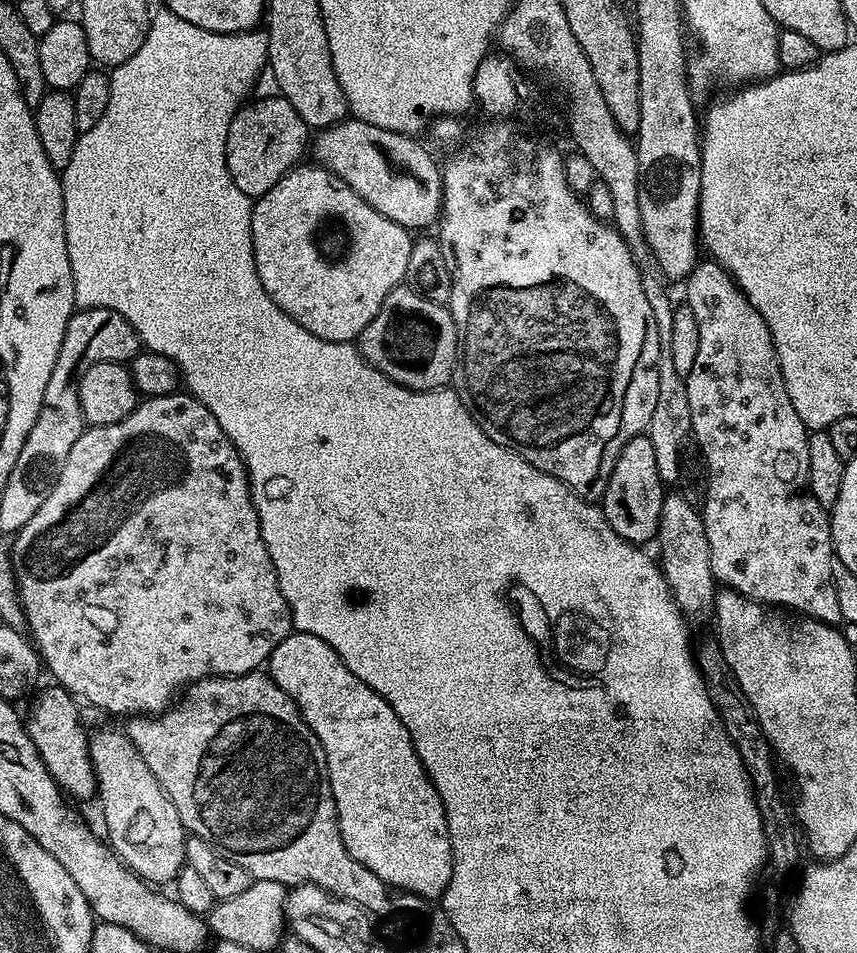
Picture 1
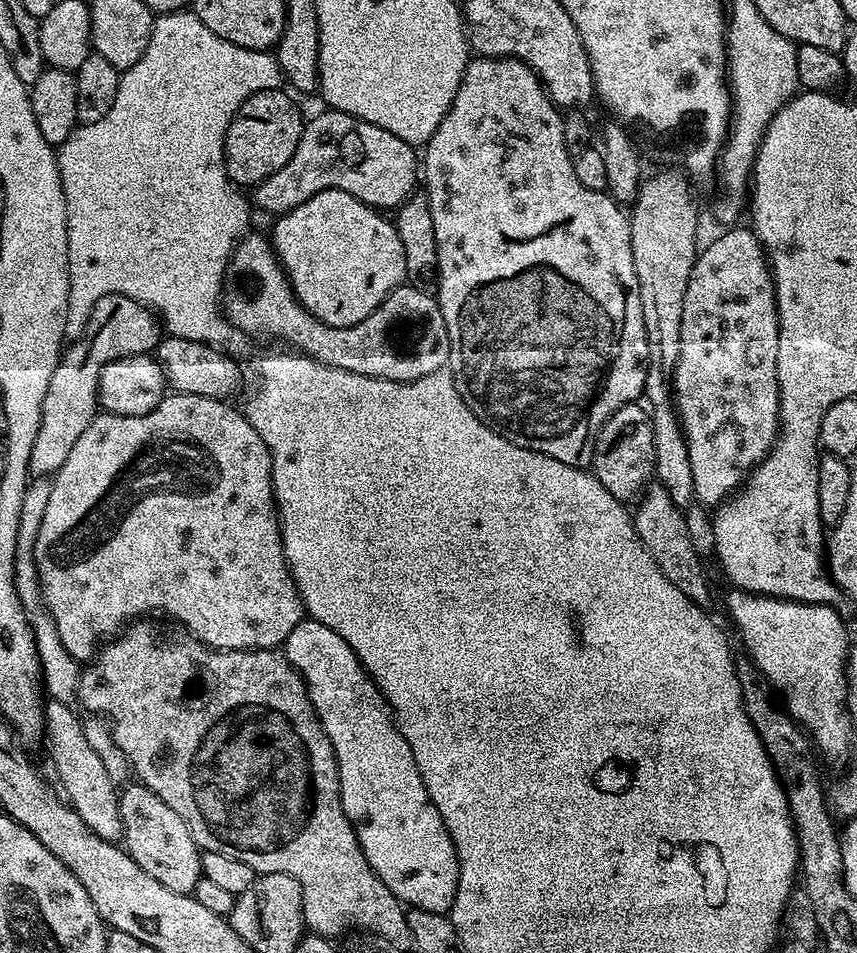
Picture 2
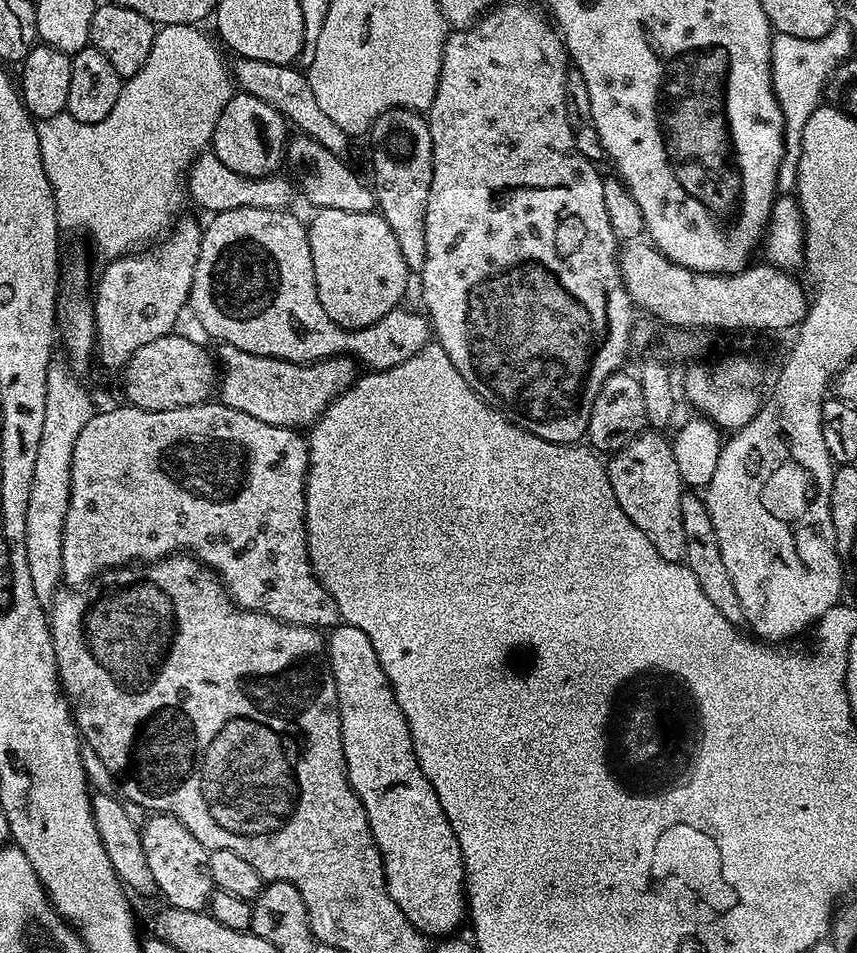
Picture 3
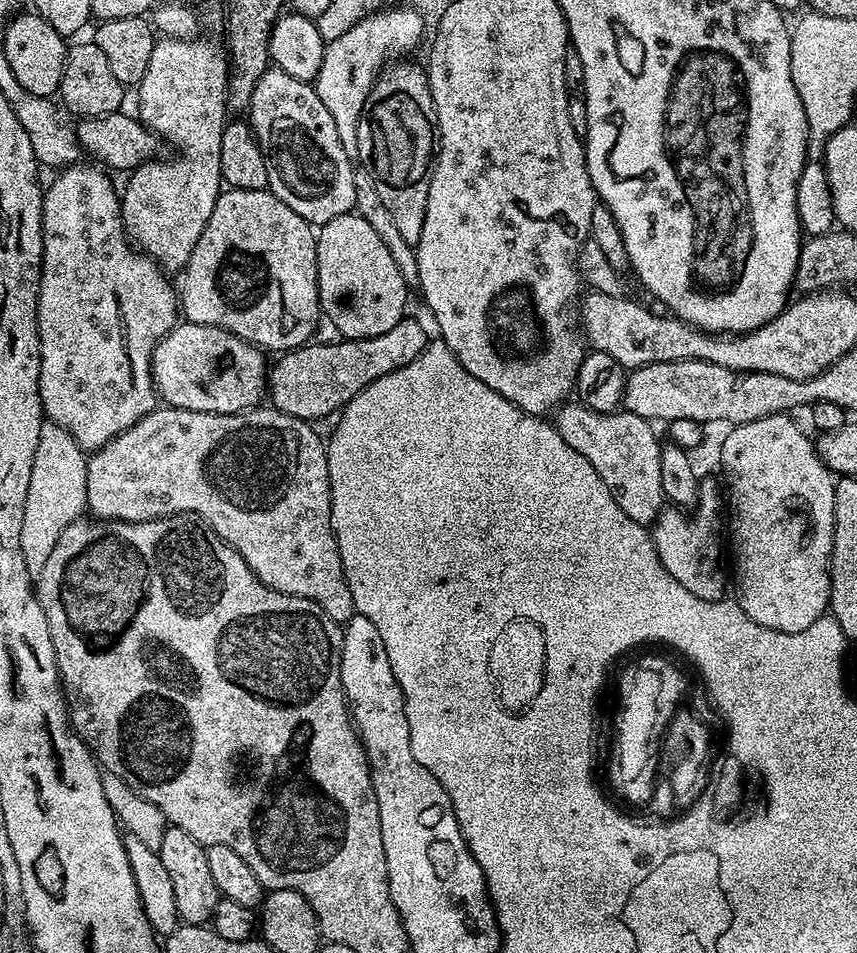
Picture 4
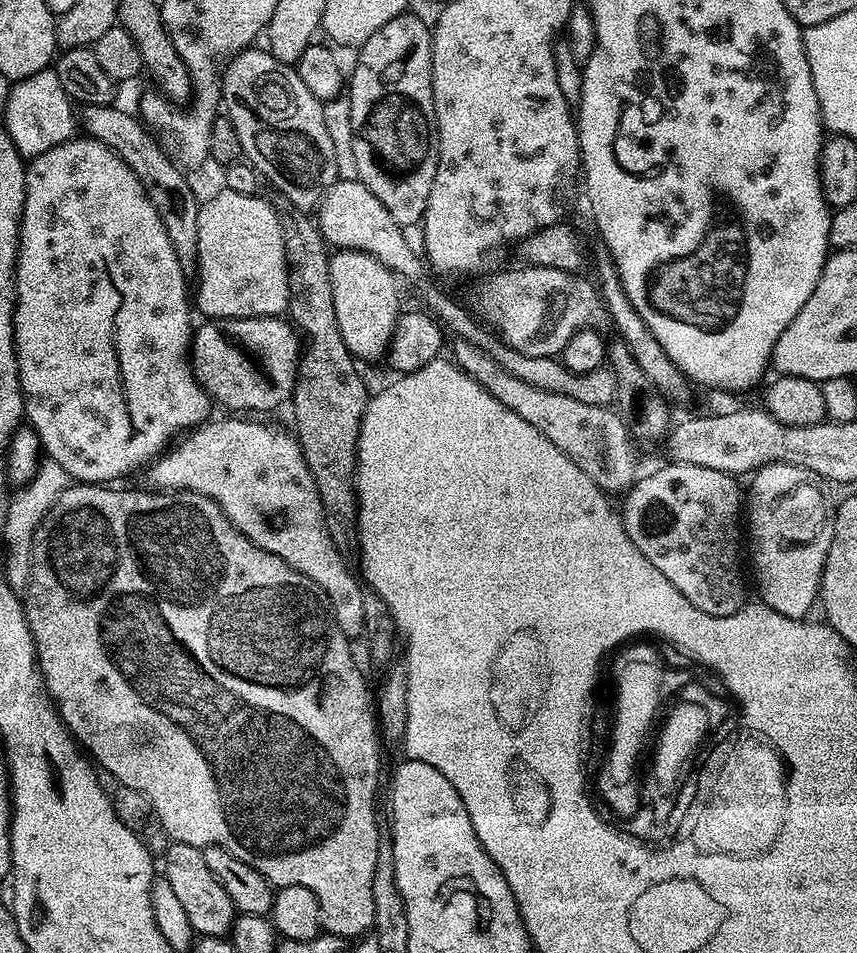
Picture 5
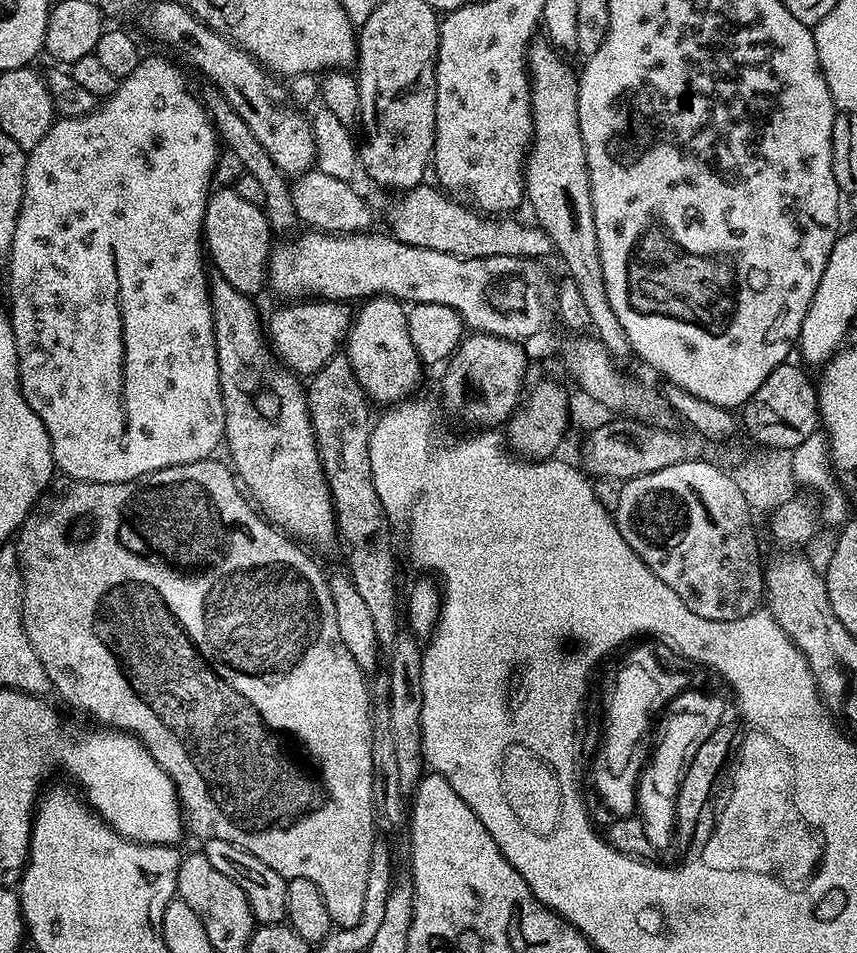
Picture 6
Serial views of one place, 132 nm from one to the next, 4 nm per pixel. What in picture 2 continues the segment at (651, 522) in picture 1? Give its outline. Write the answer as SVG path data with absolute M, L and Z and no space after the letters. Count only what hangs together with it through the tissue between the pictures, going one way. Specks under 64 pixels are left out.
M640 402L622 406L596 433L591 471L598 478L598 482L602 482L602 486L606 486L610 494L614 494L614 498L632 502L645 491L649 483L648 476L650 480L655 467L654 430L649 409Z

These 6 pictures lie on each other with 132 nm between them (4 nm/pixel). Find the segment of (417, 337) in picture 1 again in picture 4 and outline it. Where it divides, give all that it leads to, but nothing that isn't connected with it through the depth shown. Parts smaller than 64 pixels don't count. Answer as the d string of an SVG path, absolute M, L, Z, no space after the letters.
M228 188L221 191L218 202L214 202L214 214L210 214L210 222L206 222L206 230L202 230L202 238L198 238L198 246L194 246L194 254L190 254L188 265L184 268L182 279L184 285L178 288L178 304L182 309L182 316L187 323L205 324L206 326L218 326L246 342L255 344L265 353L283 354L300 348L309 343L312 336L322 324L322 309L320 307L320 291L318 290L318 278L316 277L316 242L318 236L313 225L302 219L277 198L272 191L259 188L258 190L242 190L241 188Z

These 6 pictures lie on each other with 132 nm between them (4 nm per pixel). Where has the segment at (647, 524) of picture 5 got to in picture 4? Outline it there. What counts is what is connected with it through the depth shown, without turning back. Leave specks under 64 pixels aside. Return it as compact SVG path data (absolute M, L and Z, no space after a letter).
M704 480L700 485L700 503L695 509L696 517L691 520L687 511L669 507L661 511L651 525L652 541L656 543L658 558L670 574L670 578L682 582L690 594L703 600L725 599L724 572L720 569L720 544L712 535L716 532L716 515L722 508L722 492L716 489L712 480Z

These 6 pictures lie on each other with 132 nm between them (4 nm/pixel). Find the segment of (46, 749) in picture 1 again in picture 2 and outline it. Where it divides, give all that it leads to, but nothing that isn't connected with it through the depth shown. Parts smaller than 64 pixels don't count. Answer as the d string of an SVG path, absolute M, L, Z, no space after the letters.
M54 699L44 705L44 730L48 752L54 770L60 780L59 787L72 808L84 821L87 828L93 830L103 840L113 842L123 837L121 810L117 785L110 781L106 766L99 760L98 754L91 749L82 733L82 720L72 711L73 707Z

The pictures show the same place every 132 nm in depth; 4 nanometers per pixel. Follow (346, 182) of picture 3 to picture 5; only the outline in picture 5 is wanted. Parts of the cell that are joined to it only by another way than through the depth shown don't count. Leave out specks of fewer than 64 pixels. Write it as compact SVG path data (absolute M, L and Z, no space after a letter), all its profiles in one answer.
M249 46L242 52L237 52L223 65L222 75L220 77L220 94L222 97L222 108L226 113L228 120L234 126L238 134L238 142L241 143L243 157L252 164L257 173L264 177L276 188L274 189L279 195L287 198L296 208L305 210L317 207L322 201L323 196L329 188L335 183L339 176L337 174L337 158L334 157L334 142L330 142L330 133L326 130L326 118L324 117L324 104L310 90L306 90L306 82L302 82L299 71L291 64L284 64L278 58L272 56L272 53L263 47Z

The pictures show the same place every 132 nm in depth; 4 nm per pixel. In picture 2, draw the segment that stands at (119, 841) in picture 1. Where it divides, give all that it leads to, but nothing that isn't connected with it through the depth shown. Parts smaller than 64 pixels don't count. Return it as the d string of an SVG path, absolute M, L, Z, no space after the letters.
M139 782L129 783L119 793L119 800L121 824L124 827L122 844L128 856L134 858L134 862L138 862L138 866L142 866L142 870L146 870L146 874L150 874L150 878L154 878L154 882L166 886L166 890L174 890L174 894L183 896L189 895L194 890L194 886L198 886L201 878L200 854L202 849L194 842L186 822L182 822L182 818L178 818L177 812L170 810L170 806L166 806L166 802L162 802L162 798L158 798L158 794L154 794L154 790L150 790Z

